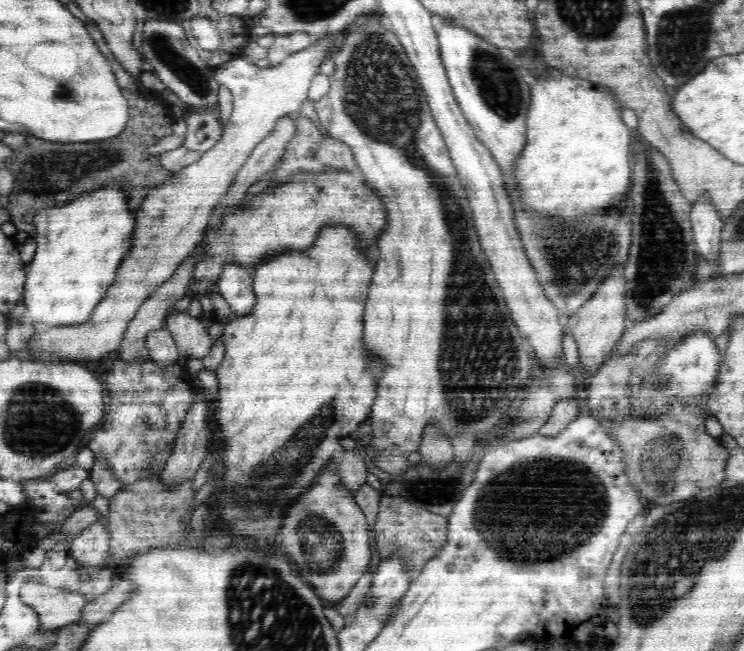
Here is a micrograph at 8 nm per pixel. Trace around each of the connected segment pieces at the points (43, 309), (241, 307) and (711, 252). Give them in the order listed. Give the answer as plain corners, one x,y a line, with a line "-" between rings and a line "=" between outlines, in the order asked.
104,186
76,198
62,208
39,210
33,218
35,226
31,234
36,242
33,259
26,266
26,278
22,295
26,310
20,320
28,324
48,325
52,327
77,325
89,320
94,307
106,296
106,291
114,282
118,264
130,250
130,240
134,232
136,212
130,209
126,191
121,186
=
228,264
218,278
216,290
226,299
234,312
248,315
256,306
256,296
252,292
252,276
246,268
=
701,199
691,205
690,222
699,256
703,256
710,264
720,264
720,238
723,220
710,203
710,199

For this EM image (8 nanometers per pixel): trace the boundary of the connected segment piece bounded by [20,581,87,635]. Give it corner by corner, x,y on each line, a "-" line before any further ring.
38,581
27,582
21,588
20,598
38,613
42,625
40,629
51,635
58,628
76,622
80,610
87,603
79,590
52,587

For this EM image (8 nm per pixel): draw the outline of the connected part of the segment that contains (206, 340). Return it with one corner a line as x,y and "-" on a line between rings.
187,310
172,311
164,322
166,329
172,333
180,352
191,358
204,358
212,346
206,325
200,318
192,317

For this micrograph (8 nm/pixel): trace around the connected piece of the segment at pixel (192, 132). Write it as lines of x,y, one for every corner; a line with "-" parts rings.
190,111
185,118
187,130
184,146
196,152
210,150
223,133
223,123
208,111

